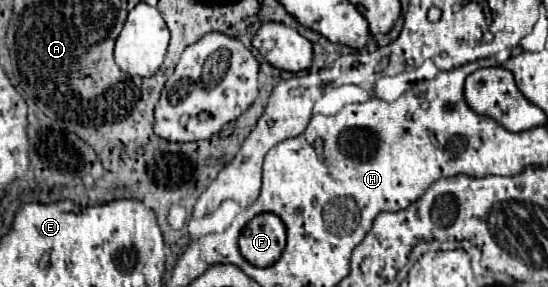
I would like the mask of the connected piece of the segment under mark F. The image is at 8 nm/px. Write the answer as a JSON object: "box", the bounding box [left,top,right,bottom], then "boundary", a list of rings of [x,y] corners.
{"box":[241,213,285,267],"boundary":[[[275,213],[255,215],[241,231],[241,255],[255,267],[273,265],[285,249],[285,223]]]}

